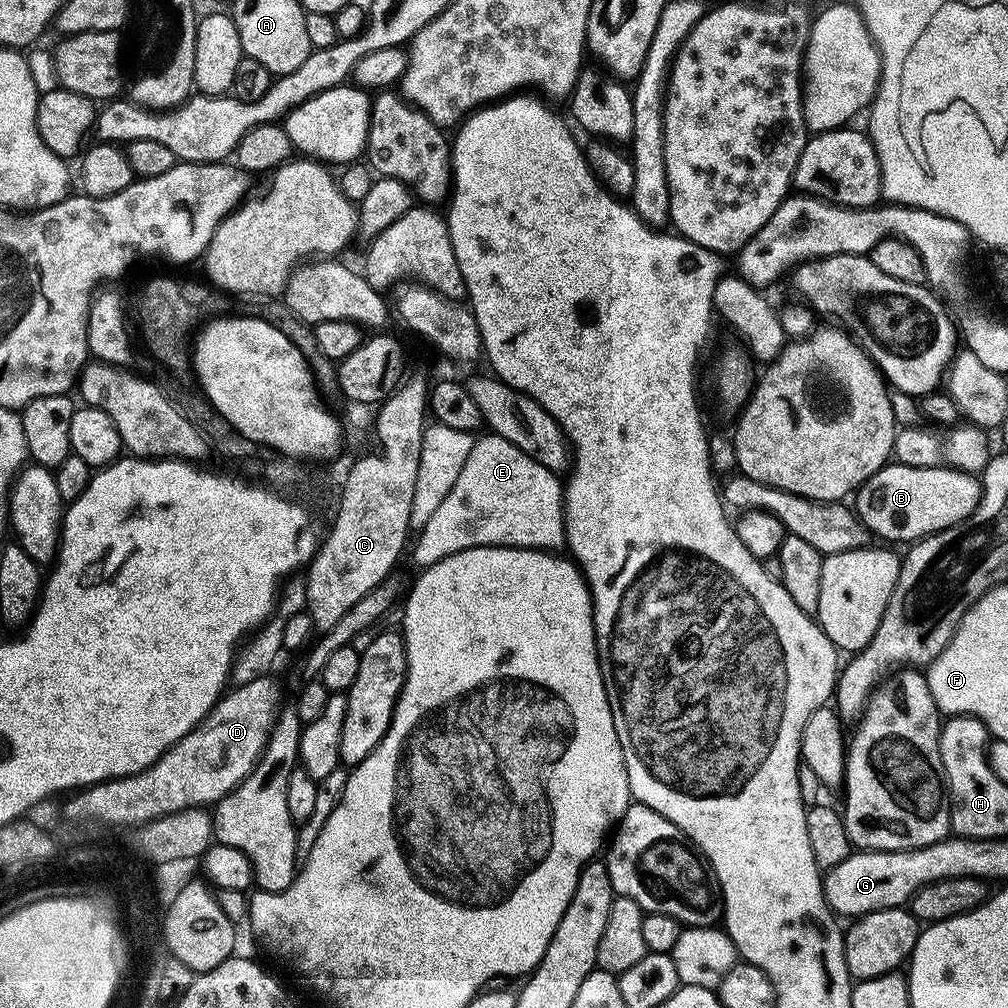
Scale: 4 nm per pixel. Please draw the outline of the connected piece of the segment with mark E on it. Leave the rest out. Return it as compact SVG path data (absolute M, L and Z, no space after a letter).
M481 435L475 441L473 453L454 490L419 533L416 560L421 569L427 570L440 560L471 548L534 548L538 552L556 554L561 551L560 547L563 549L567 545L568 528L564 525L566 488L561 477L534 462L534 458L522 454L518 446L506 442L501 436L487 435Z

